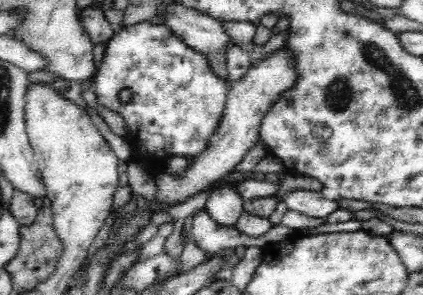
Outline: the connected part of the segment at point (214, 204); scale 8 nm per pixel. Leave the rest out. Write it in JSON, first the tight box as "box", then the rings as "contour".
{"box":[204,188,244,228],"contour":[[[237,188],[215,189],[204,206],[207,215],[219,225],[219,227],[236,228],[236,222],[244,211],[244,202]]]}

